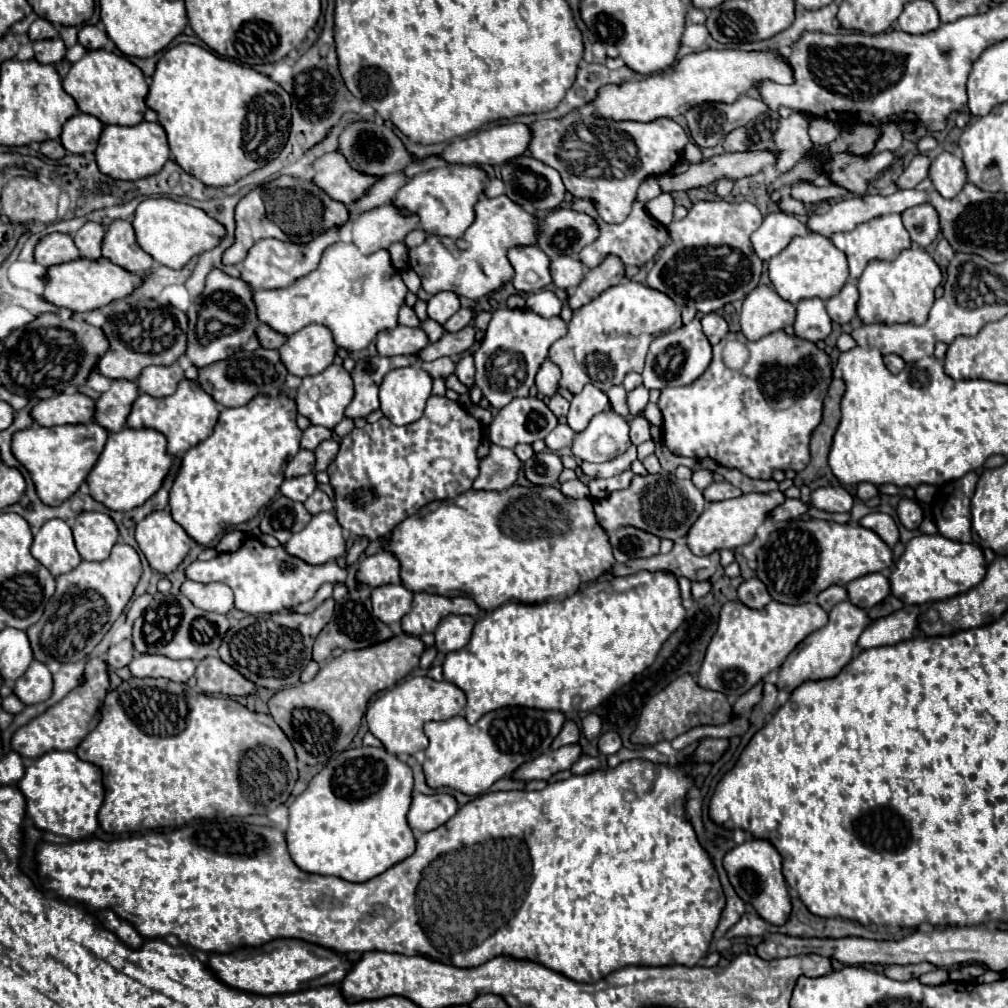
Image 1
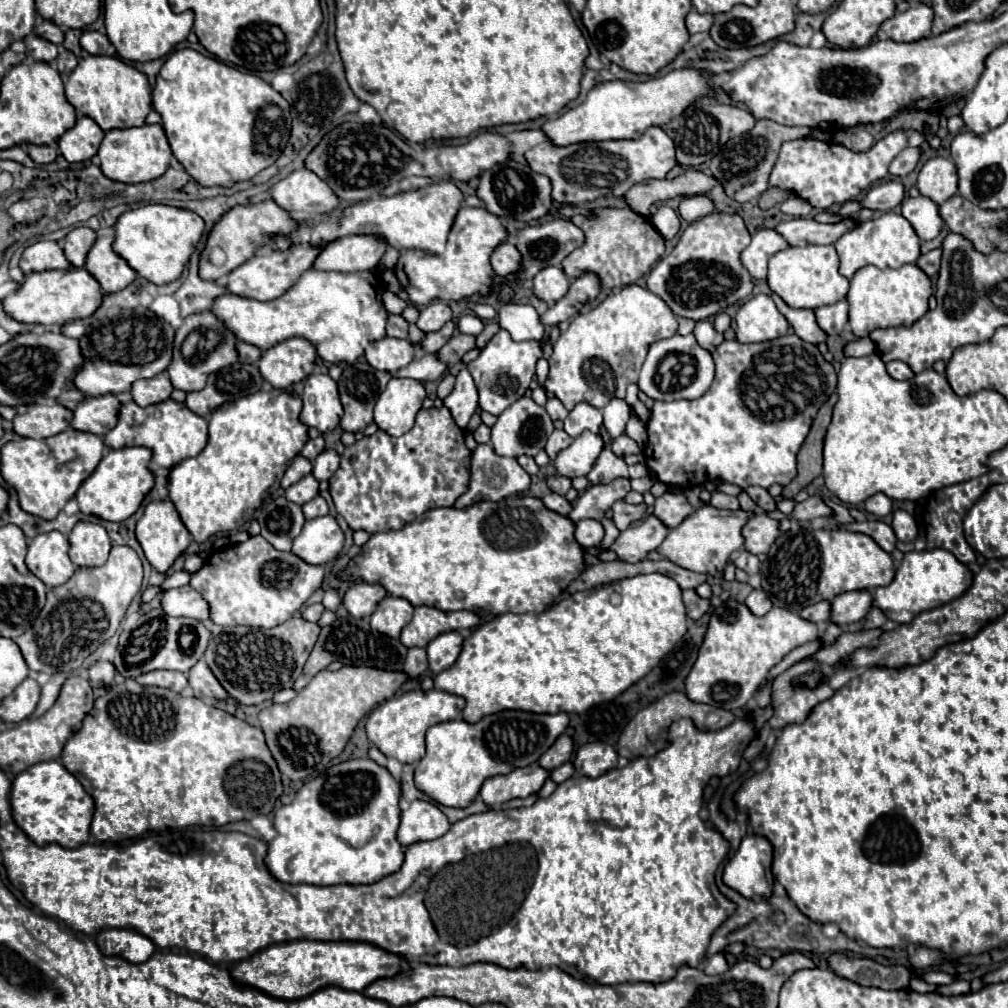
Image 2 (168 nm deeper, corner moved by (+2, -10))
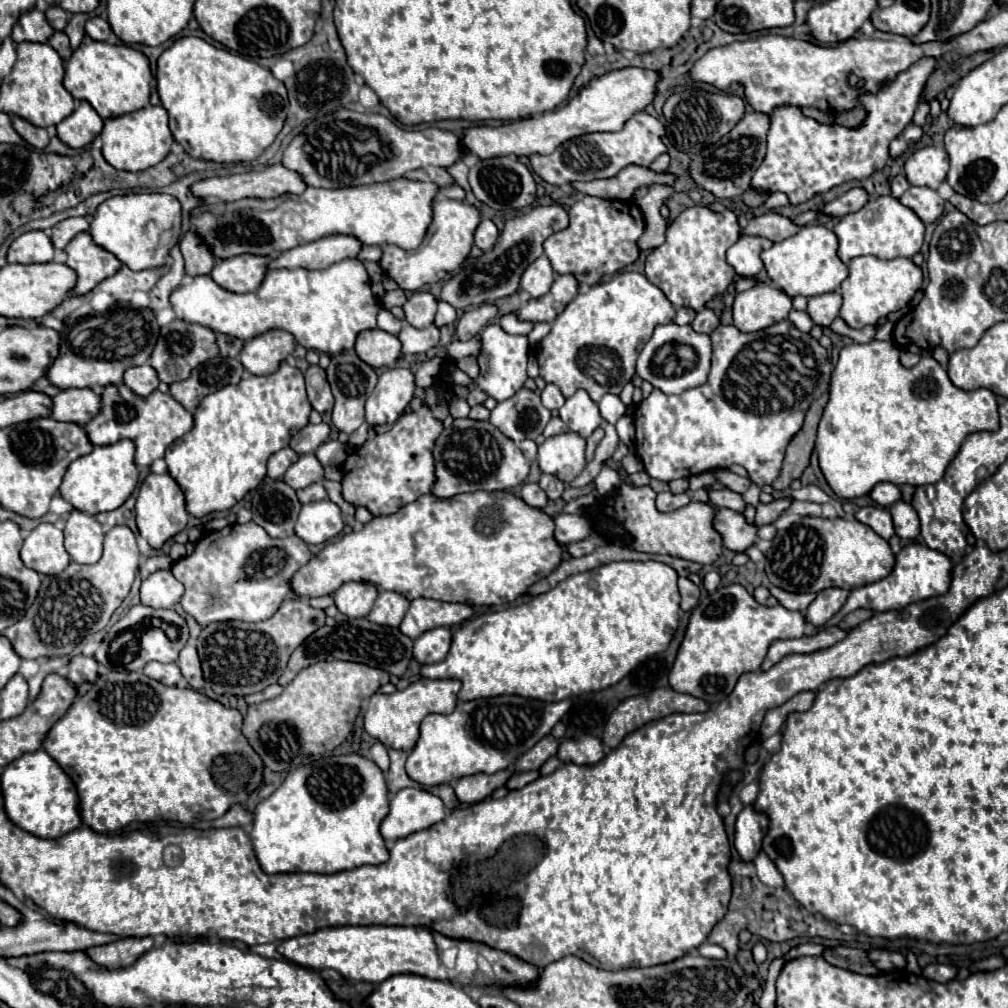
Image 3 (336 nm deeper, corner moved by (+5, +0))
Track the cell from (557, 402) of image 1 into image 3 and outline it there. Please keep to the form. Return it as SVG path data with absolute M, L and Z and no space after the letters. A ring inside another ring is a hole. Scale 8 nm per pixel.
M546 385L542 391L542 403L548 409L560 409L564 405L564 395L560 393L560 389L556 385Z

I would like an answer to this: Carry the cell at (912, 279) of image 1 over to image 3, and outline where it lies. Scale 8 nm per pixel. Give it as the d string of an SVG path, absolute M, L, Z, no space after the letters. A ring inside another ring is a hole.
M862 255L862 257L854 257L848 263L848 269L850 269L850 275L840 285L840 295L844 299L840 307L840 317L852 329L872 325L878 319L886 317L888 313L906 307L908 301L914 297L914 293L922 285L920 267L916 267L912 259L906 259L906 257L886 261L872 255Z

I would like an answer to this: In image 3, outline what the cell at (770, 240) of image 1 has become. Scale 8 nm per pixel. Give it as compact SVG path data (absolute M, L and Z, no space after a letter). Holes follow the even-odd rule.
M740 237L726 253L728 265L740 275L740 277L756 277L764 263L760 259L760 251L772 247L772 241L760 239L760 237Z

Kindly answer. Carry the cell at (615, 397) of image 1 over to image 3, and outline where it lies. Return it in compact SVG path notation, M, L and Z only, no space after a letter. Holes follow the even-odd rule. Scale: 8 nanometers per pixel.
M604 395L598 407L600 407L600 415L612 425L626 413L626 405L620 401L618 395Z

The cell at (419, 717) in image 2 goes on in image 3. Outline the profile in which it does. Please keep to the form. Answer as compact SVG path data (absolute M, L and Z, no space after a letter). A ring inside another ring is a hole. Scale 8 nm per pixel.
M420 679L402 691L390 695L372 695L368 709L364 711L364 729L368 735L392 749L412 749L420 735L420 721L430 713L452 713L460 691L458 679Z

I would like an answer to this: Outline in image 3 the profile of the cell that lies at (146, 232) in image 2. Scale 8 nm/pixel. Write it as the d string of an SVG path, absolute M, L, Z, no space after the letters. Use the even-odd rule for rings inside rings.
M164 193L116 195L98 205L94 219L90 223L90 235L98 247L116 255L130 269L142 271L142 269L164 265L168 257L168 247L174 245L176 241L176 233L170 229L172 227L180 229L180 217L182 217L180 203L172 195L164 195ZM172 235L174 235L174 241L172 241ZM168 237L172 243L168 243Z

